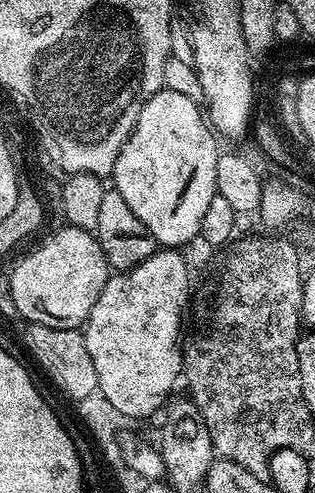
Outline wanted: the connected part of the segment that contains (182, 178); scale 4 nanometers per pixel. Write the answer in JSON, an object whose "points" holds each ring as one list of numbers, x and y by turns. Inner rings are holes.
{"points":[[170,89,158,91,156,95,149,97,137,117,133,133,125,141,117,157,113,172,114,190,119,191,129,204,129,209,133,209,133,213,137,213,141,221,145,221,145,229,153,233,156,244,167,249,182,248,182,243,198,236,201,217,205,217,205,208,216,195,217,157,221,154,221,147,215,144,216,132,209,126,200,104,196,103,185,92]]}

